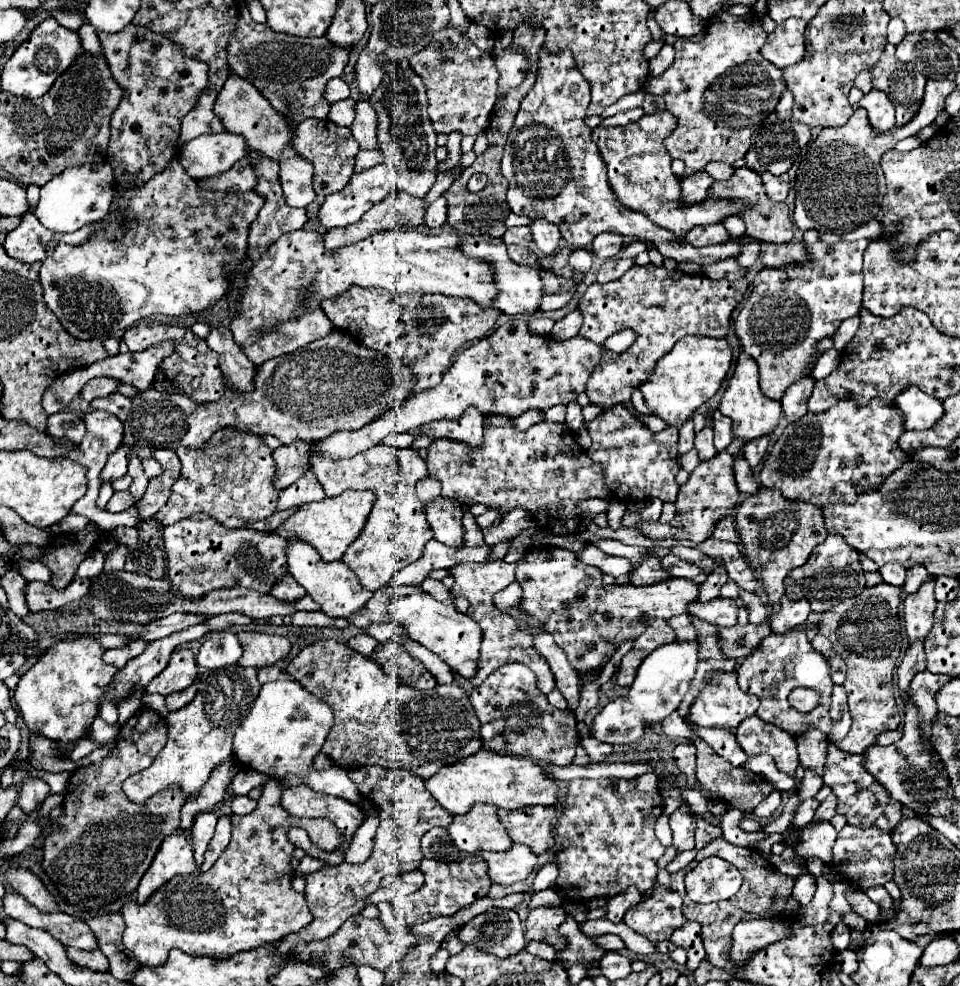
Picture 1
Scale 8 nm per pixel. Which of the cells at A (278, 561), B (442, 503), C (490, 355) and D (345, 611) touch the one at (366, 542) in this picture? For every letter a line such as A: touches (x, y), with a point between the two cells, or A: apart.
A: apart
B: touches (428, 522)
C: touches (345, 458)
D: touches (356, 576)

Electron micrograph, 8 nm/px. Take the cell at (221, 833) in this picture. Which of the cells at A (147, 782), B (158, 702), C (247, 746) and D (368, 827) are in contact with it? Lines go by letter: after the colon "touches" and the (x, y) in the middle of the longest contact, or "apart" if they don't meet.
A: apart
B: apart
C: apart
D: apart

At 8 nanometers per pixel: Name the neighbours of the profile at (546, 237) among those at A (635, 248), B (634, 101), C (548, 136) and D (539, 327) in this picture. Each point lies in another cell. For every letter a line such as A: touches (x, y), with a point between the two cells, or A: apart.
A: apart
B: apart
C: touches (551, 223)
D: apart

